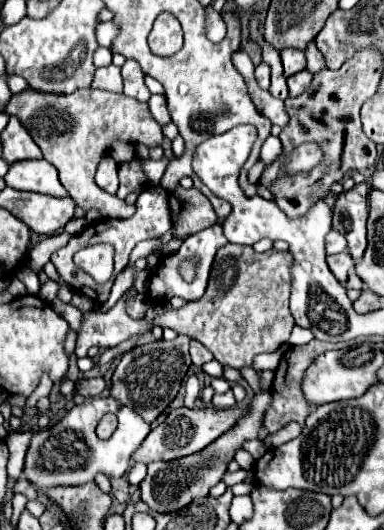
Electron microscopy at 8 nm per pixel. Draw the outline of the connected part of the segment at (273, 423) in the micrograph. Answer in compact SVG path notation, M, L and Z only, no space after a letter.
M309 341L307 345L301 345L301 347L289 347L289 351L283 355L277 371L275 371L275 379L273 379L273 385L271 385L271 407L267 409L267 429L269 433L275 433L279 429L283 429L287 423L295 421L299 423L301 427L305 425L305 419L315 411L315 405L311 405L303 391L301 391L301 383L303 383L303 375L305 375L305 369L315 361L317 355L325 353L325 351L331 351L335 349L337 345L335 343L323 343L323 341Z

